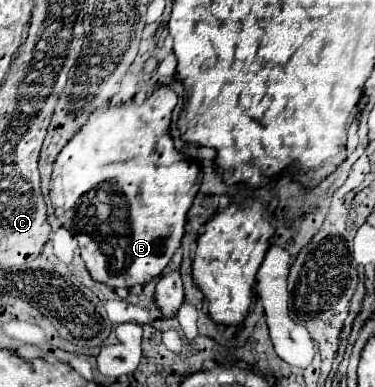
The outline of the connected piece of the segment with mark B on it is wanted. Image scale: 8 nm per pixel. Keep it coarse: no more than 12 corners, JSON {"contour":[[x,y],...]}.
{"contour":[[178,97],[98,109],[56,157],[90,277],[162,275],[200,189]]}

